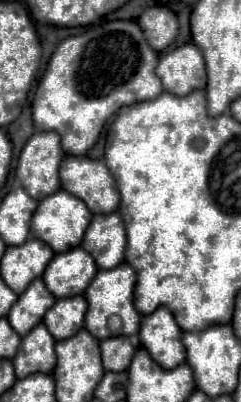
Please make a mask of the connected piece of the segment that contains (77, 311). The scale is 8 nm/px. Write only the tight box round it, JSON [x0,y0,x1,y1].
[44,296,86,340]

